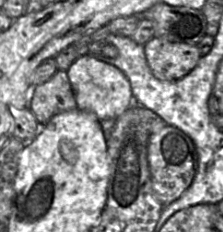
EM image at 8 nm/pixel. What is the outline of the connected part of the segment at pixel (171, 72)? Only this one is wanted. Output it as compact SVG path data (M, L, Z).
M154 37L144 45L146 60L153 75L163 81L175 81L188 75L201 55L196 45L174 43Z

